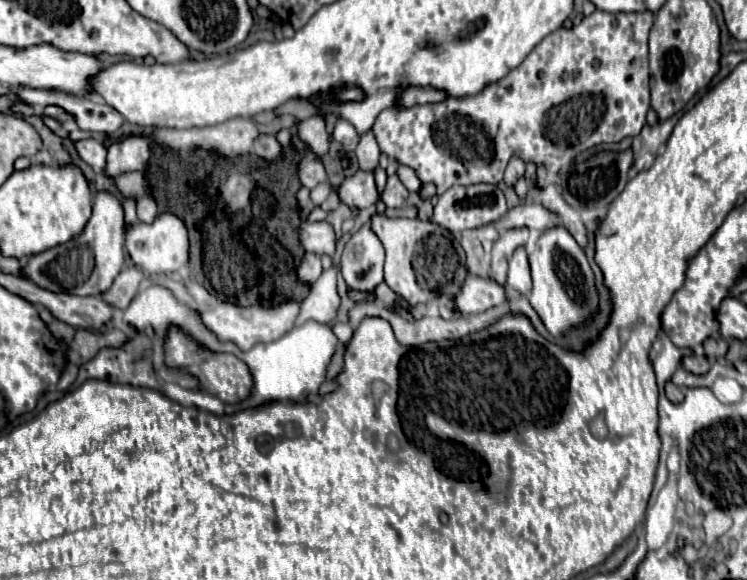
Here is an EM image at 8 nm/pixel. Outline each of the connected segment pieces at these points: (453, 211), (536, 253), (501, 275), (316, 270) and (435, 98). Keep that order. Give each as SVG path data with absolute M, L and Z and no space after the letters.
M476 183L476 185L460 185L448 189L444 195L440 195L436 207L434 207L434 221L450 231L466 231L476 229L486 223L492 223L500 219L508 211L504 191L498 185L490 183Z
M550 227L540 235L536 249L530 253L530 269L534 281L530 303L554 337L564 335L570 327L582 323L596 311L598 295L592 269L582 247L564 227Z
M512 229L512 231L502 231L498 241L492 247L492 279L500 285L506 283L506 273L508 273L508 261L514 253L516 247L524 245L528 239L528 229Z
M306 253L298 267L298 281L306 287L312 287L316 279L322 275L322 257L316 253Z
M408 87L406 93L402 95L400 103L404 107L412 107L418 103L438 103L438 101L444 101L446 97L448 95L444 91L438 91L432 87Z

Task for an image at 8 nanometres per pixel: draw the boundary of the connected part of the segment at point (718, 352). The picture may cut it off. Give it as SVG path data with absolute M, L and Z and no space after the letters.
M708 339L706 341L706 349L708 349L708 357L710 359L716 359L716 357L722 357L724 353L726 353L726 349L728 349L728 345L726 345L726 341L724 339Z

